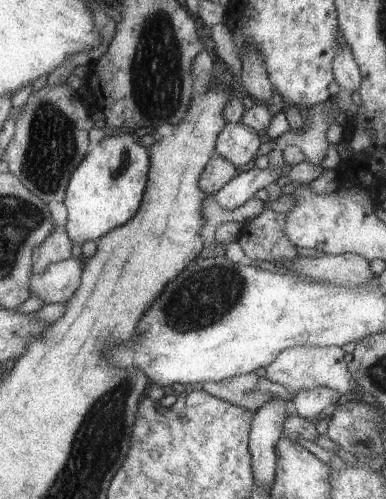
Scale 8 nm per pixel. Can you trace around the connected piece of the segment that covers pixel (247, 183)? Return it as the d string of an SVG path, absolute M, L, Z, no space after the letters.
M253 165L242 168L237 176L213 193L213 198L223 210L233 210L247 202L260 188L280 176L289 175L289 169L290 166L287 165L278 170L269 170L268 166L258 169Z

